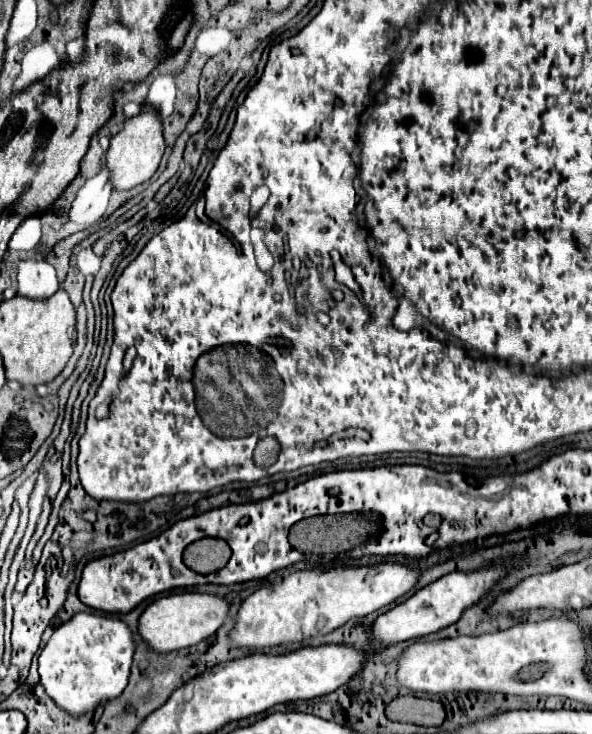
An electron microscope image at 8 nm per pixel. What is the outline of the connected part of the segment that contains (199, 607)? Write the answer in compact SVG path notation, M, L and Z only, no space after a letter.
M172 594L154 600L138 620L138 634L140 638L156 652L156 654L170 654L174 650L182 650L194 646L208 636L212 636L224 622L228 612L228 604L220 596L210 594Z

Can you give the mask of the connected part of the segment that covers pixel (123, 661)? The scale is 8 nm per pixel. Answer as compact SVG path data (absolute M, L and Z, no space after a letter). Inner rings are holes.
M80 612L56 628L44 650L40 652L40 682L58 708L70 716L86 716L100 704L106 706L118 698L128 684L134 640L130 628L120 618L106 618Z

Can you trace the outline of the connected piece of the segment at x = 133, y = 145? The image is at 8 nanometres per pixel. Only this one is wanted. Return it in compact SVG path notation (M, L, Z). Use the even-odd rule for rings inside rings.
M144 106L142 112L130 120L124 122L122 130L112 136L110 148L106 152L106 168L108 168L108 180L114 190L130 190L134 186L140 186L148 182L154 172L158 170L158 164L164 154L164 138L162 138L162 122L154 108Z

